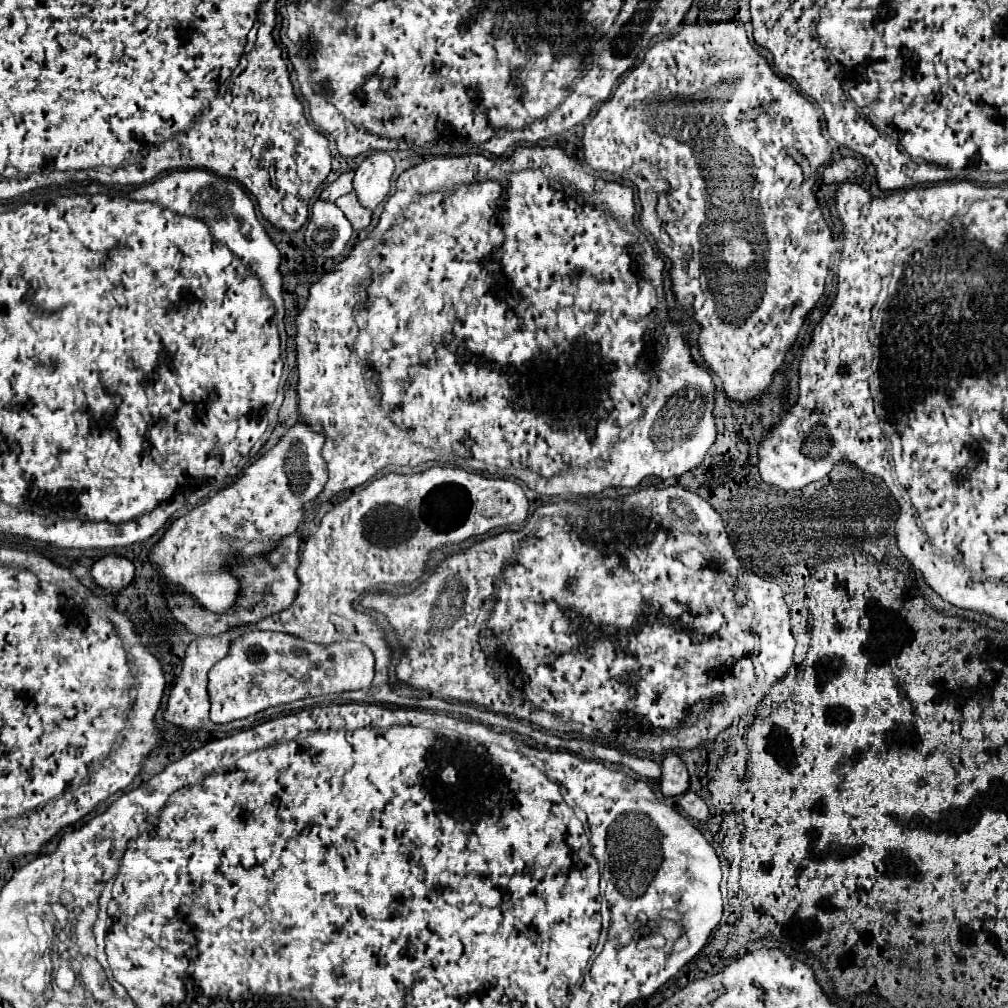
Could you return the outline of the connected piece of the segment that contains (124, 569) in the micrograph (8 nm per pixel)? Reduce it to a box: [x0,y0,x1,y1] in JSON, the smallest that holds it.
[91,555,135,591]

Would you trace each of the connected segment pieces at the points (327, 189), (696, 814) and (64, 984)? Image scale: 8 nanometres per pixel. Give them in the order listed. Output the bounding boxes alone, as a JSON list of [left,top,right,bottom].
[[319,171,353,201],[679,791,709,821],[56,960,76,992]]

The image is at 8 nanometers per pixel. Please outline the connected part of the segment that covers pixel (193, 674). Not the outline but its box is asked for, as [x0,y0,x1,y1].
[165,625,253,731]

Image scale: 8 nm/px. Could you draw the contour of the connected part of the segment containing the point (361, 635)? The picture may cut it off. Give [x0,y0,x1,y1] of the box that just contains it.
[255,467,529,705]

